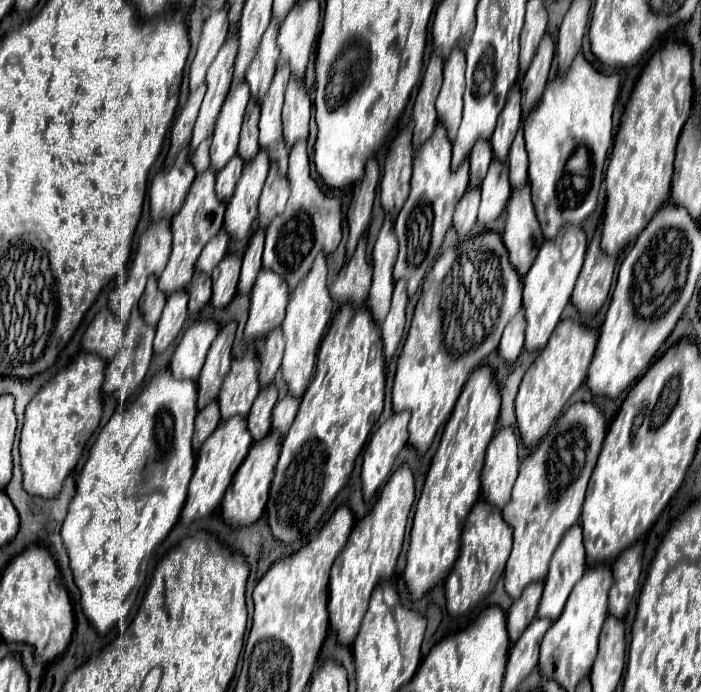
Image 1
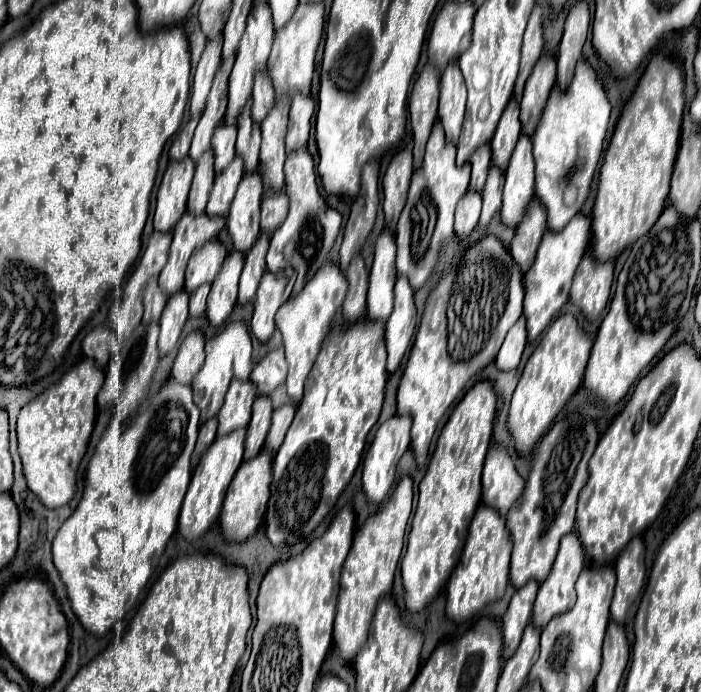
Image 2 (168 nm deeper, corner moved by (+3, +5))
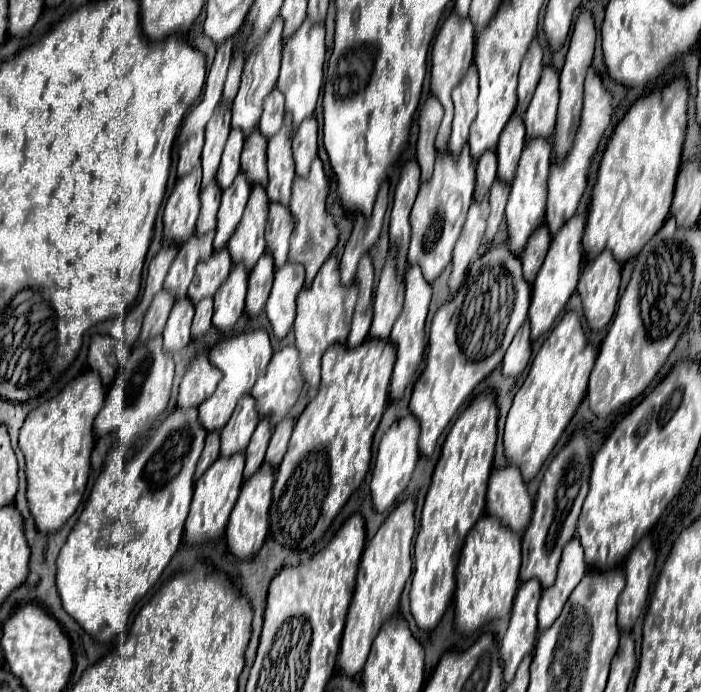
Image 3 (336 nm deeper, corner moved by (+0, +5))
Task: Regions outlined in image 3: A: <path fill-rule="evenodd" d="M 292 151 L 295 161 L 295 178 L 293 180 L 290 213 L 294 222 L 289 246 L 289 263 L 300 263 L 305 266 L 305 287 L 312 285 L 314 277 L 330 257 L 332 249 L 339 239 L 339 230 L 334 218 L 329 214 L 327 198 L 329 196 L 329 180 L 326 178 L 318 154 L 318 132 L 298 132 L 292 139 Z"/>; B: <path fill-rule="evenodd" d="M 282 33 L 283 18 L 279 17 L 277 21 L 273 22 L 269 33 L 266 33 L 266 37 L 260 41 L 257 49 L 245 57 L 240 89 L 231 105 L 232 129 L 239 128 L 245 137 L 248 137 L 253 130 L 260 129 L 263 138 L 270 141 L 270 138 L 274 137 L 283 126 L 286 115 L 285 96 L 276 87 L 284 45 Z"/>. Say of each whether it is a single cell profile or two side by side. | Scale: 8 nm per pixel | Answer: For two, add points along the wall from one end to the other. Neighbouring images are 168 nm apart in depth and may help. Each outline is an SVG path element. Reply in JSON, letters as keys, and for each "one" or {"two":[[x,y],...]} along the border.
{"A":{"two":[[317,157],[310,164],[310,169],[305,177],[296,175]]},"B":{"two":[[275,86],[263,101],[263,109],[258,122],[259,128]]}}

